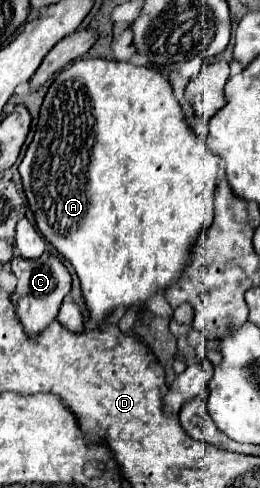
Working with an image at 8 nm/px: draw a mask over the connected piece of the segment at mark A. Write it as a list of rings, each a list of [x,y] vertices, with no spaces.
[[[81,58],[69,64],[67,68],[63,68],[61,72],[57,72],[57,76],[51,80],[39,110],[39,122],[33,142],[27,146],[27,152],[19,164],[19,174],[23,180],[25,196],[29,200],[29,208],[35,214],[37,228],[59,250],[59,254],[65,256],[75,268],[81,280],[83,298],[91,312],[91,320],[99,322],[105,320],[117,306],[125,306],[129,310],[145,308],[145,302],[151,296],[151,292],[165,290],[179,278],[179,272],[183,272],[183,264],[187,264],[187,256],[191,252],[191,240],[195,240],[195,236],[199,236],[199,232],[203,232],[203,228],[211,224],[213,194],[221,170],[219,170],[219,158],[213,152],[209,152],[205,140],[199,138],[185,122],[185,114],[177,98],[173,96],[169,80],[163,74],[147,66],[135,66],[127,60],[115,62],[105,58]]]

